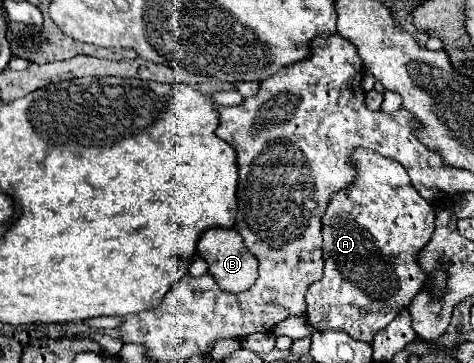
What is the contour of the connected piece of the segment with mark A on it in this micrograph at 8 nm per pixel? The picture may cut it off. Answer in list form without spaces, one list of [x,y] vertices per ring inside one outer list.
[[[364,148],[352,152],[352,162],[358,164],[356,180],[332,196],[322,218],[324,278],[312,284],[306,292],[306,316],[314,330],[344,330],[348,336],[372,344],[374,334],[386,328],[402,308],[408,308],[420,290],[430,290],[432,298],[442,298],[446,294],[448,272],[426,272],[418,264],[420,250],[434,234],[434,208],[410,184],[408,172],[394,160]]]

